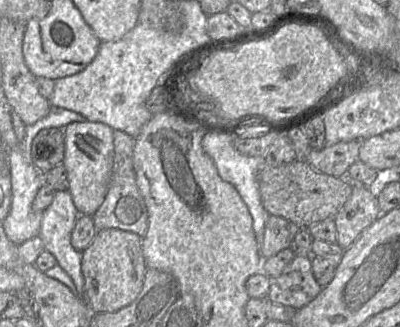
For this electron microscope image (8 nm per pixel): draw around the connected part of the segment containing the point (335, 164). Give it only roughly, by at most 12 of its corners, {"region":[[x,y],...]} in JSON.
{"region":[[362,141],[310,148],[307,162],[319,172],[345,177],[359,161]]}

